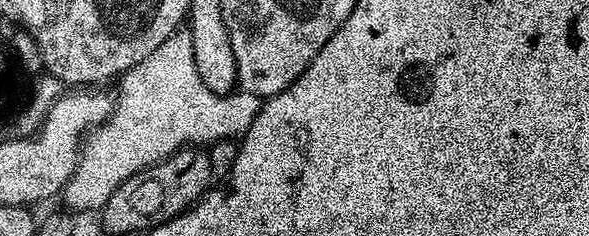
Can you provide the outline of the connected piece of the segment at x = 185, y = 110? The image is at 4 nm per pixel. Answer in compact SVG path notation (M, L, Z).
M187 30L173 32L139 66L131 66L131 70L123 73L120 84L121 89L115 92L113 113L84 137L77 168L65 184L63 200L74 213L104 208L107 198L127 178L166 160L181 148L192 144L212 146L218 140L244 136L263 103L260 96L220 96L207 90L203 78L199 78L199 70L195 70L195 54Z

